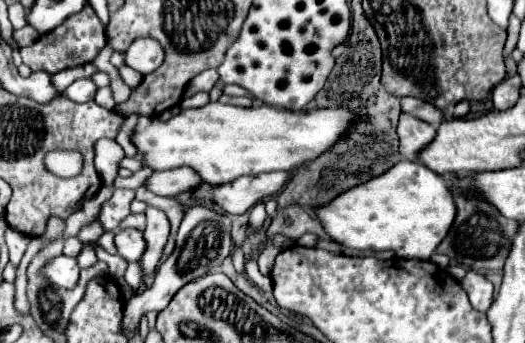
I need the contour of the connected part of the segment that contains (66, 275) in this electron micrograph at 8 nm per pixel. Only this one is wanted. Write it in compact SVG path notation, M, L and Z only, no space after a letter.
M59 255L57 259L53 259L51 263L47 263L41 269L41 275L47 275L47 279L51 283L57 283L59 287L73 289L77 285L77 281L79 281L77 259L67 257L67 255Z

